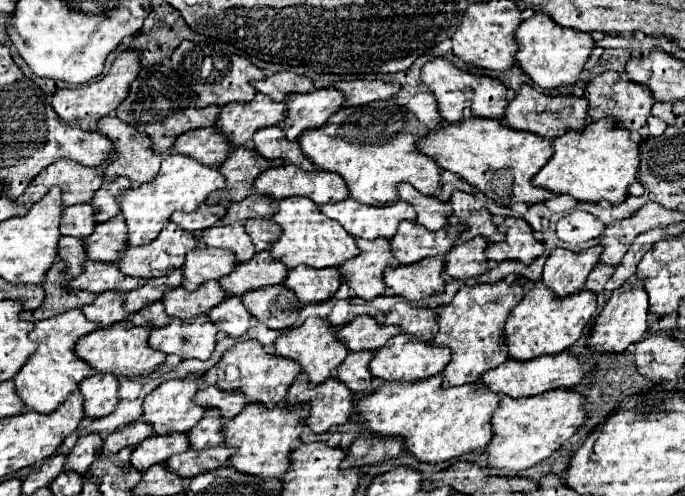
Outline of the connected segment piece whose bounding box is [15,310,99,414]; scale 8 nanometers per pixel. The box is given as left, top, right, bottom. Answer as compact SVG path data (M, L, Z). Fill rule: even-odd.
M67 310L59 316L39 320L33 326L31 340L37 344L37 350L23 364L23 370L15 374L15 390L17 390L17 396L23 400L25 408L35 410L39 414L53 412L73 390L77 390L83 378L93 374L91 366L83 364L83 360L79 360L73 354L73 346L81 336L93 332L95 328L99 326L95 322L89 322L79 310Z

